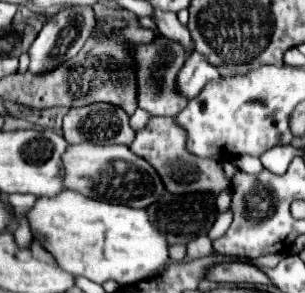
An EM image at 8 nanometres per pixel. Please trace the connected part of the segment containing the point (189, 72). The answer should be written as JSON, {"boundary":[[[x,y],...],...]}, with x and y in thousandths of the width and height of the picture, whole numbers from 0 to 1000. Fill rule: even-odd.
{"boundary":[[[630,181],[630,195],[610,208],[610,222],[590,235],[584,270],[577,270],[577,304],[590,324],[603,324],[610,338],[636,338],[675,283],[689,276],[721,276],[721,249],[715,235],[702,235],[702,222],[689,222],[656,181]]]}

